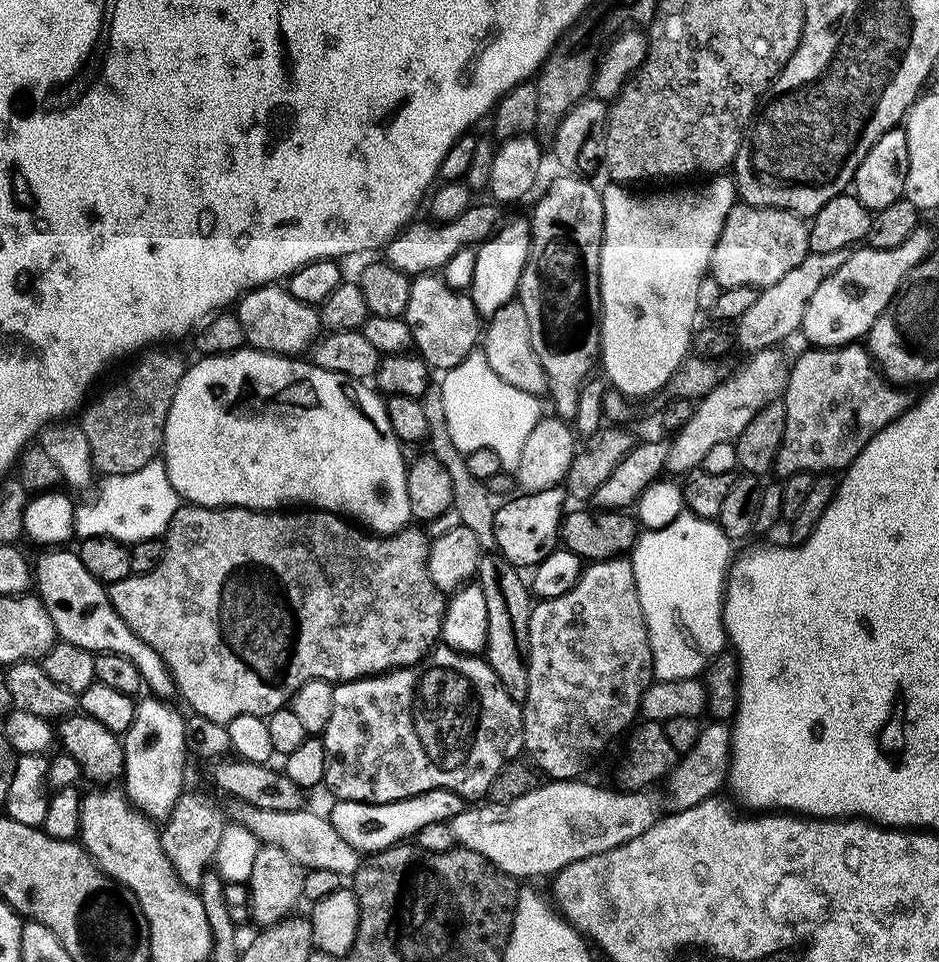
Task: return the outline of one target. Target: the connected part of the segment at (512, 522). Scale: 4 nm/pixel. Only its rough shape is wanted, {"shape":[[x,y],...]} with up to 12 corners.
{"shape":[[566,492],[495,509],[495,551],[531,570],[558,546]]}

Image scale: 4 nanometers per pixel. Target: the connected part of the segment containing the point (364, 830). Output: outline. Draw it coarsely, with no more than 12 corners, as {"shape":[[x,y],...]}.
{"shape":[[445,788],[392,803],[336,800],[328,819],[360,854],[464,812]]}

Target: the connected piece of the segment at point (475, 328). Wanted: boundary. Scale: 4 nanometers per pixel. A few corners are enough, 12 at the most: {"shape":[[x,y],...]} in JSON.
{"shape":[[411,277],[403,319],[415,355],[449,372],[482,340],[467,291]]}

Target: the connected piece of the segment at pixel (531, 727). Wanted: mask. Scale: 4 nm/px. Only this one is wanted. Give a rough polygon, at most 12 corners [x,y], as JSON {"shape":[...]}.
{"shape":[[631,559],[533,603],[523,751],[574,780],[654,682]]}

